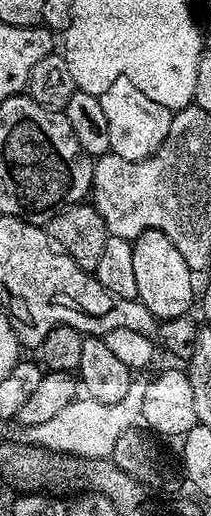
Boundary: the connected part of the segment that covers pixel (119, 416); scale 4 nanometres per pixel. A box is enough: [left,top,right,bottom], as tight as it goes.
[26,380,146,459]

